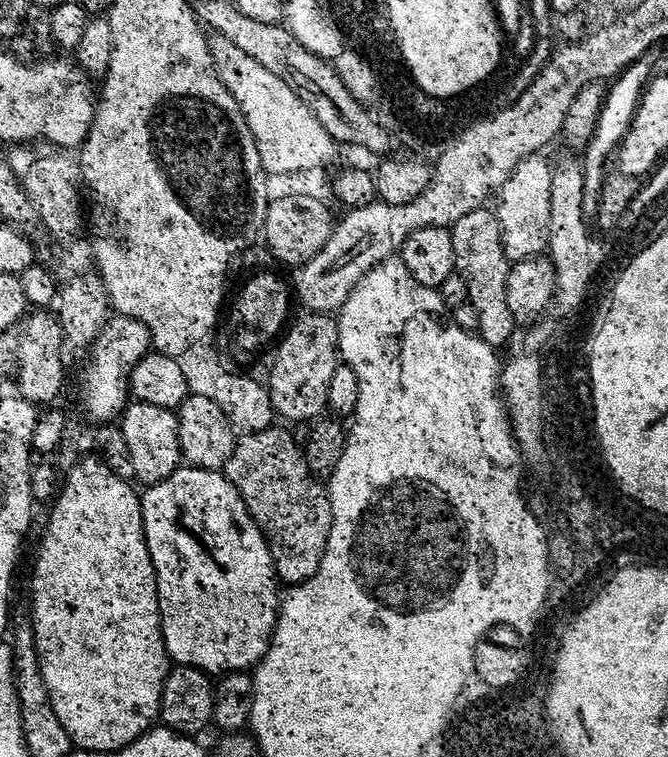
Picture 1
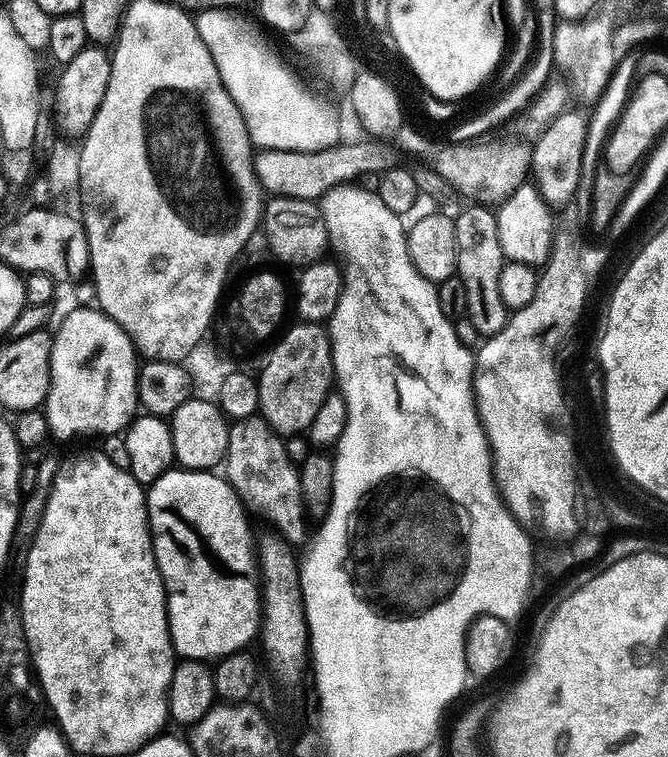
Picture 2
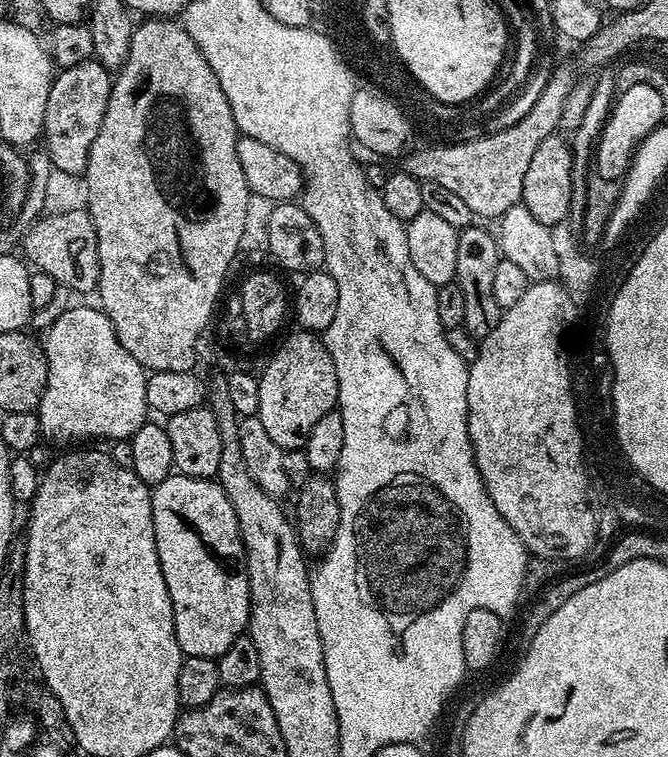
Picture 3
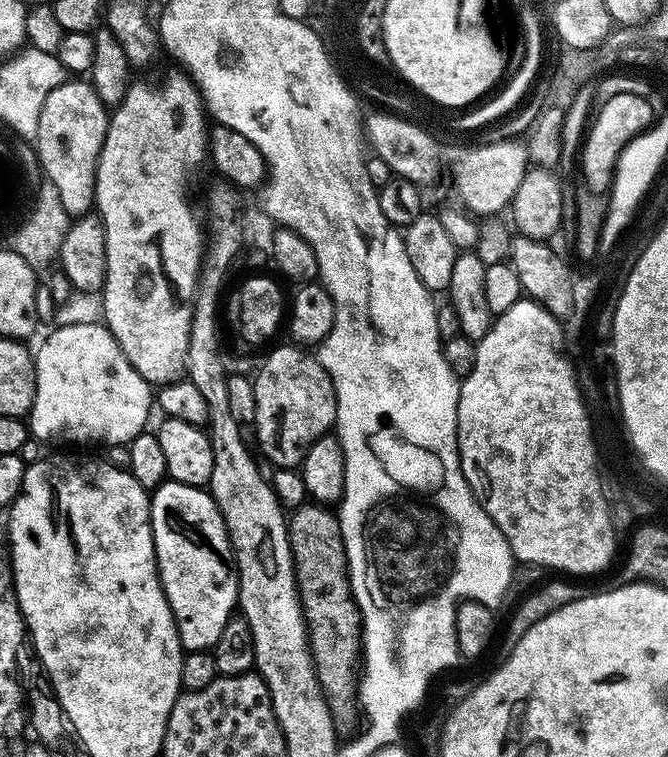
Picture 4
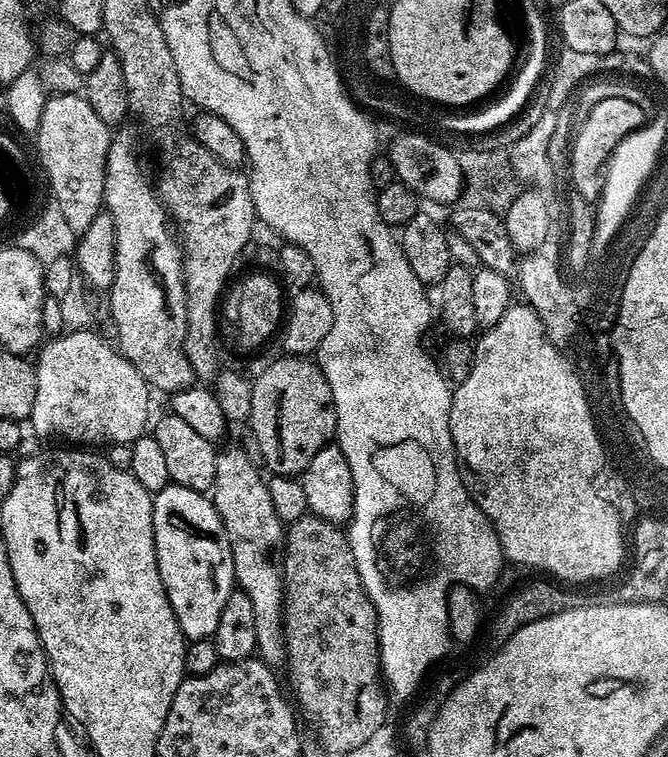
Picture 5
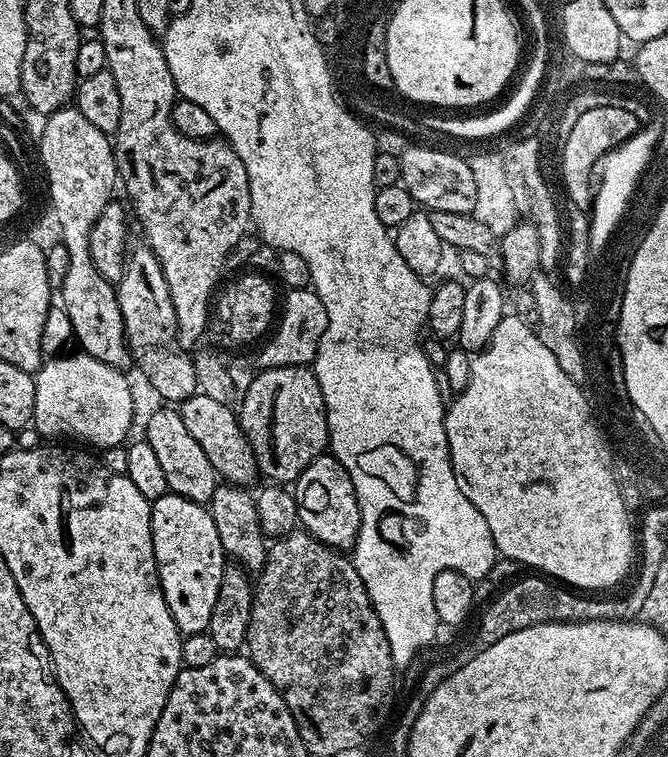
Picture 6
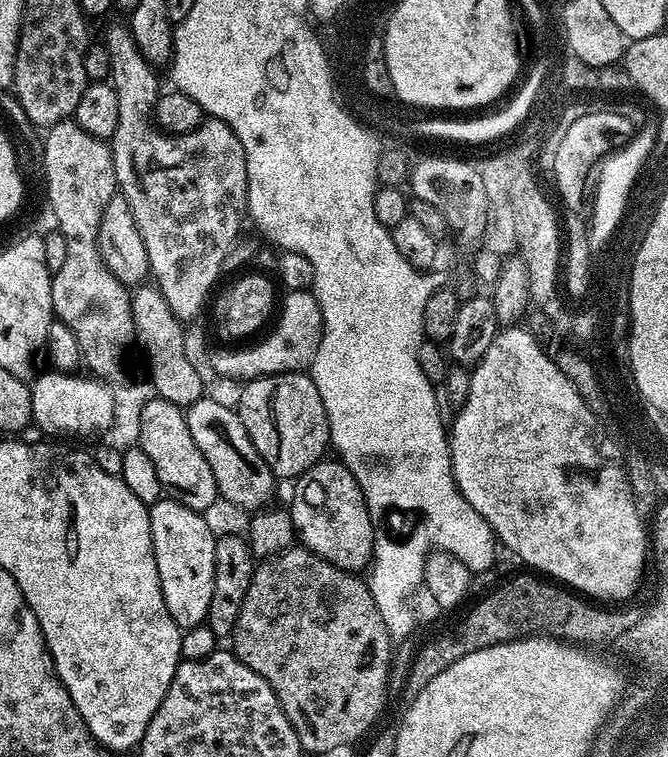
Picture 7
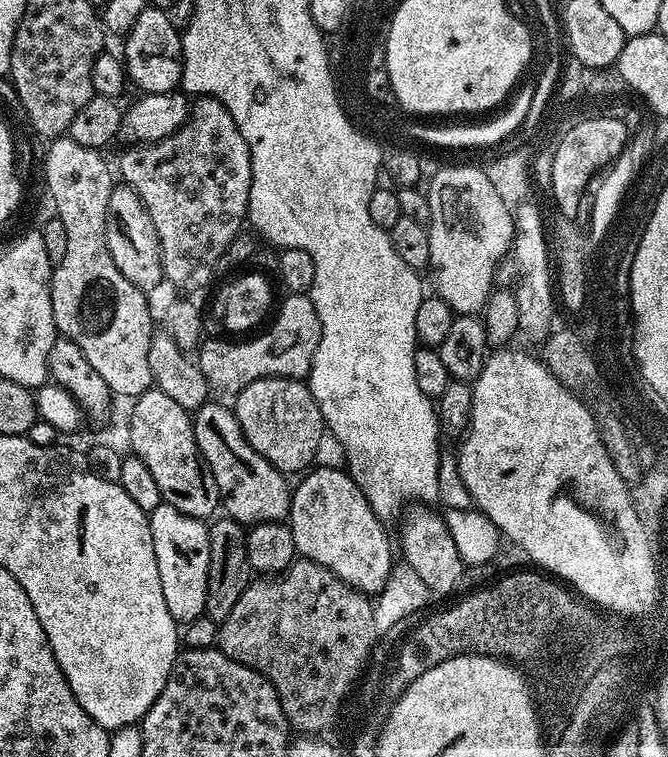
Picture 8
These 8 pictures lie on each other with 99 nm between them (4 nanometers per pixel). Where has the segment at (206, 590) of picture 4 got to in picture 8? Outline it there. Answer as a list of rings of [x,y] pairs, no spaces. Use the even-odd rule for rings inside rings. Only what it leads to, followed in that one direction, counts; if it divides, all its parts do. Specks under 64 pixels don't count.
[[[163,502],[150,513],[148,521],[154,538],[154,558],[158,558],[158,578],[162,578],[166,610],[170,610],[177,625],[194,622],[194,618],[204,615],[206,606],[206,582],[210,570],[208,524]]]

